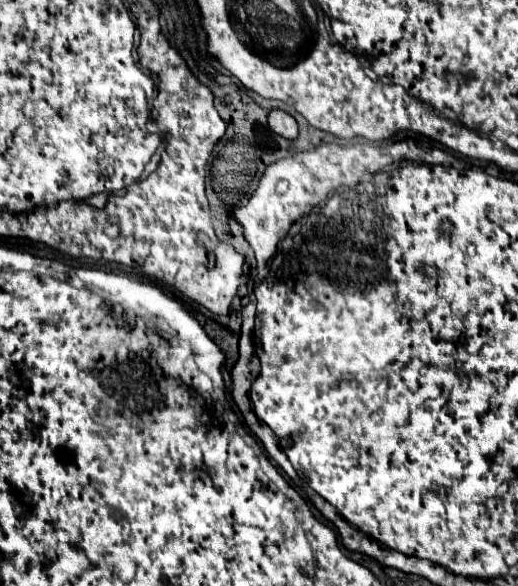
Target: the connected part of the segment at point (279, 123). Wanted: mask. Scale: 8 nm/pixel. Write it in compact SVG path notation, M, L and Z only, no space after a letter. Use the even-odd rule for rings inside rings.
M272 109L270 115L268 115L268 125L274 133L286 137L286 139L296 139L298 137L298 125L296 125L296 119L282 111L282 109Z

